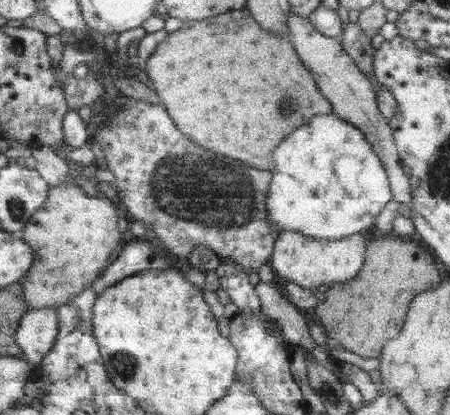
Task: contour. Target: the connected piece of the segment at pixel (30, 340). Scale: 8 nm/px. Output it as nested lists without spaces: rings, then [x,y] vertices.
[[[55,306],[31,308],[24,314],[16,337],[29,365],[41,366],[43,359],[54,349],[59,329],[59,313]]]

